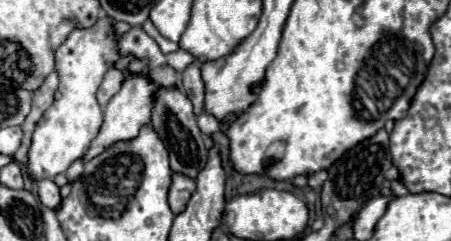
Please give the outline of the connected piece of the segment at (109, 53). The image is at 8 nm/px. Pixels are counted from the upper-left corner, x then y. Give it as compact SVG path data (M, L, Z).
M102 17L98 19L96 25L88 29L76 29L72 35L60 45L56 51L56 71L60 75L60 99L56 99L50 109L42 115L42 119L36 123L34 135L32 135L32 145L28 151L28 163L26 171L34 181L42 179L54 179L58 173L66 173L66 169L84 155L84 151L90 147L92 139L98 135L100 125L102 125L102 109L96 101L96 89L102 83L104 73L126 53L142 59L150 59L150 67L160 67L160 65L170 65L178 73L182 73L188 65L196 61L196 57L184 49L172 53L172 55L162 55L158 45L140 29L134 27L124 35L124 39L112 39L108 35L110 29L110 19Z

